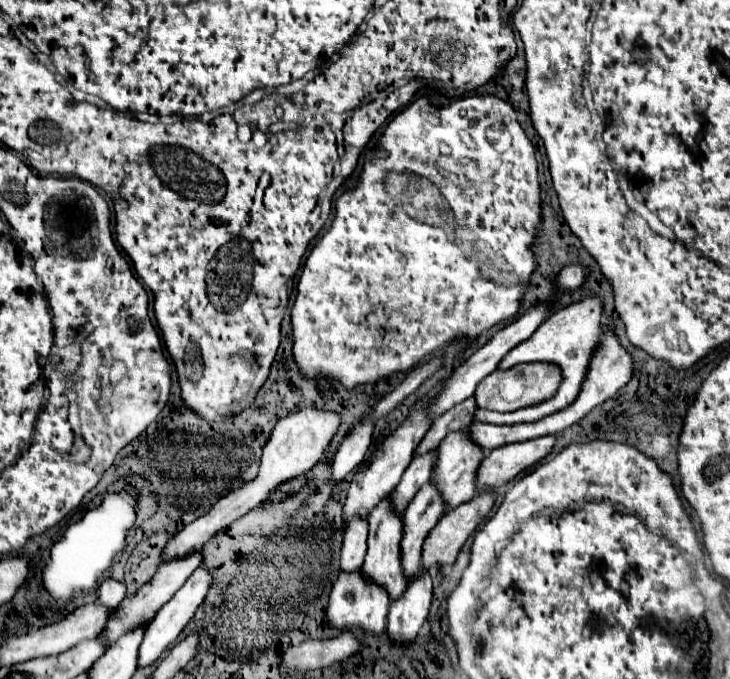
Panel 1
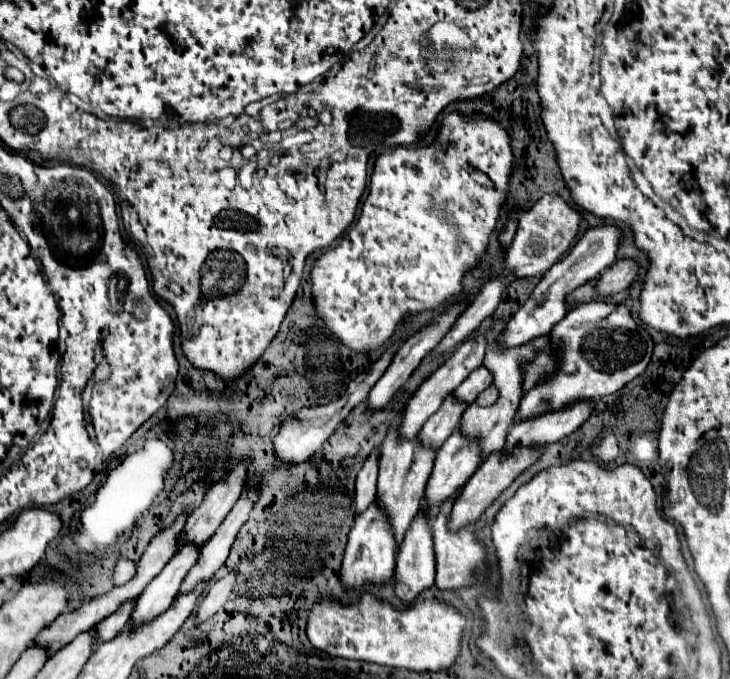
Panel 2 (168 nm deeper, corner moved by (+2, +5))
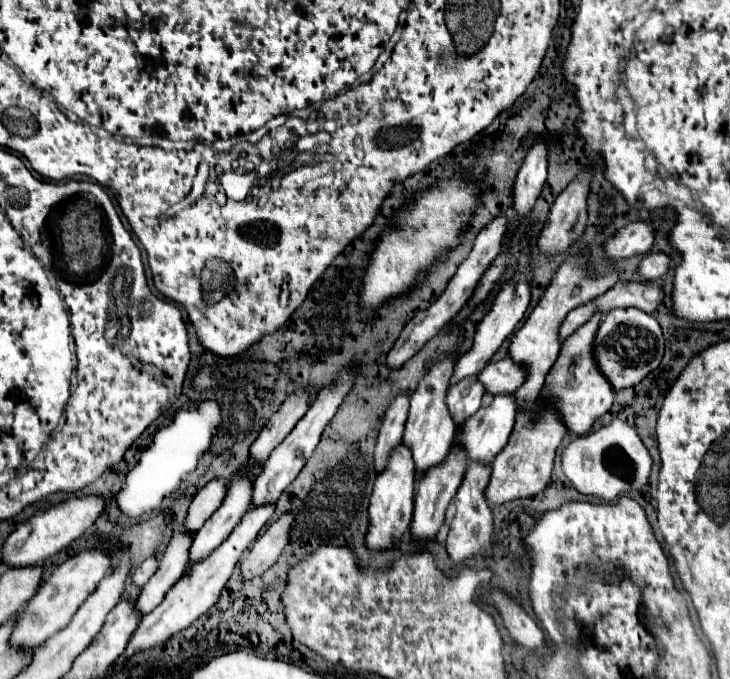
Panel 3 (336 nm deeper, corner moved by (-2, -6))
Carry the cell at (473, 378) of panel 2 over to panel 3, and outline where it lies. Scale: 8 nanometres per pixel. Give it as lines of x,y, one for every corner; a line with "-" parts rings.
502,359
502,361
490,361
484,371
478,375
480,383
484,383
488,393
504,393
504,391
516,391
520,383
524,383
524,371
512,363
512,359

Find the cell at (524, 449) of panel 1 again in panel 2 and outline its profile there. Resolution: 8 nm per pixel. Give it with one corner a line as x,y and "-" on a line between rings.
576,402
560,412
550,412
514,424
508,432
504,450
510,452
516,446
544,448
548,444
554,444
580,428
580,424
586,422
586,418
590,416
592,406
592,402

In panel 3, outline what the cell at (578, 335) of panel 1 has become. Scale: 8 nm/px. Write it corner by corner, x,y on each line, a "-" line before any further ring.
650,253
650,255
646,255
644,261
640,263
638,273
640,273
642,279
654,281
654,279
662,277
662,275
668,271
670,261
672,261
672,257
666,255
666,253

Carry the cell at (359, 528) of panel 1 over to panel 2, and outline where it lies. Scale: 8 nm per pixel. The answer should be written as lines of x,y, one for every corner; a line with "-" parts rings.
374,450
356,476
356,516
360,516
360,512
364,512
364,508
368,508
368,504
372,504
372,500
376,498
376,478
378,456

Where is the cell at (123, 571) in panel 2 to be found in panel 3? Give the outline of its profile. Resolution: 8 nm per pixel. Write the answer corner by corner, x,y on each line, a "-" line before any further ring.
152,555
152,557
148,557
148,559
132,573
132,581
142,587
144,583
148,583
148,579
150,579
156,571
158,571
158,559

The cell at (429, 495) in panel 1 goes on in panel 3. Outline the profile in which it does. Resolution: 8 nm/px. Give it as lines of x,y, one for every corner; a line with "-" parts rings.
494,395
490,407
480,407
470,419
464,421
458,433
458,443
468,451
468,459
488,463
496,457
514,427
516,395

